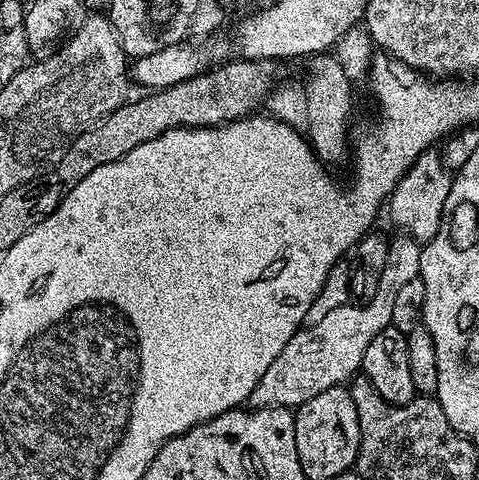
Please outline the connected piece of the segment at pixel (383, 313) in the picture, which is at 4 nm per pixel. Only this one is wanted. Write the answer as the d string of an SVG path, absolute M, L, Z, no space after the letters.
M394 235L389 238L388 263L384 263L384 275L380 275L380 287L376 295L361 303L347 303L314 324L307 324L298 330L292 339L272 359L268 371L260 375L260 381L250 395L249 404L255 409L266 405L285 405L297 407L303 405L312 395L327 390L333 385L349 382L361 370L364 351L368 351L368 343L390 325L392 319L392 302L396 299L396 291L408 283L408 279L419 277L420 255L422 245L409 235Z

